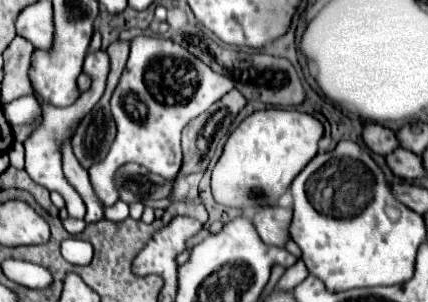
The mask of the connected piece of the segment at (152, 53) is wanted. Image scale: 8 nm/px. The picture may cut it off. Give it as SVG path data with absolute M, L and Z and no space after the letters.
M151 36L133 38L127 66L111 96L111 114L117 124L117 136L111 144L107 158L89 170L89 178L91 178L93 190L99 196L99 200L105 206L111 206L119 200L119 194L113 184L113 174L119 166L123 166L127 162L137 162L137 164L149 168L150 172L158 174L166 180L173 180L181 168L181 130L193 116L199 116L201 112L205 112L211 104L215 104L231 88L233 88L233 82L227 76L213 72L205 62L201 62L197 56L193 56L181 44L175 44L165 38L151 38Z

